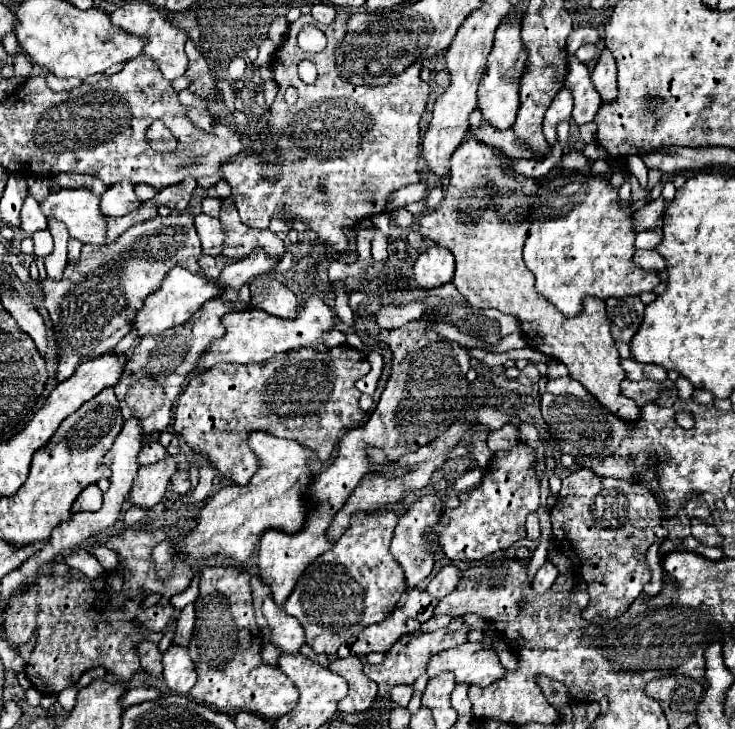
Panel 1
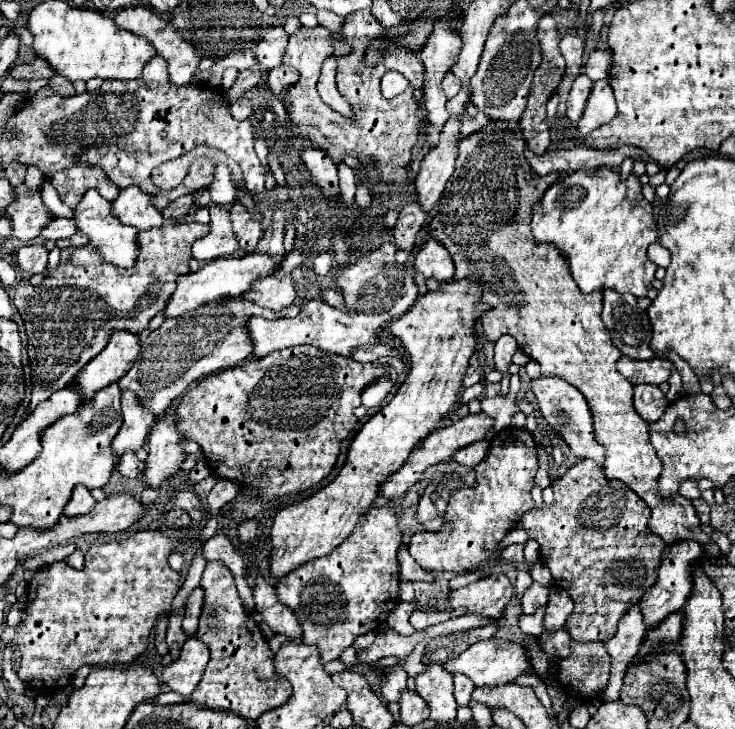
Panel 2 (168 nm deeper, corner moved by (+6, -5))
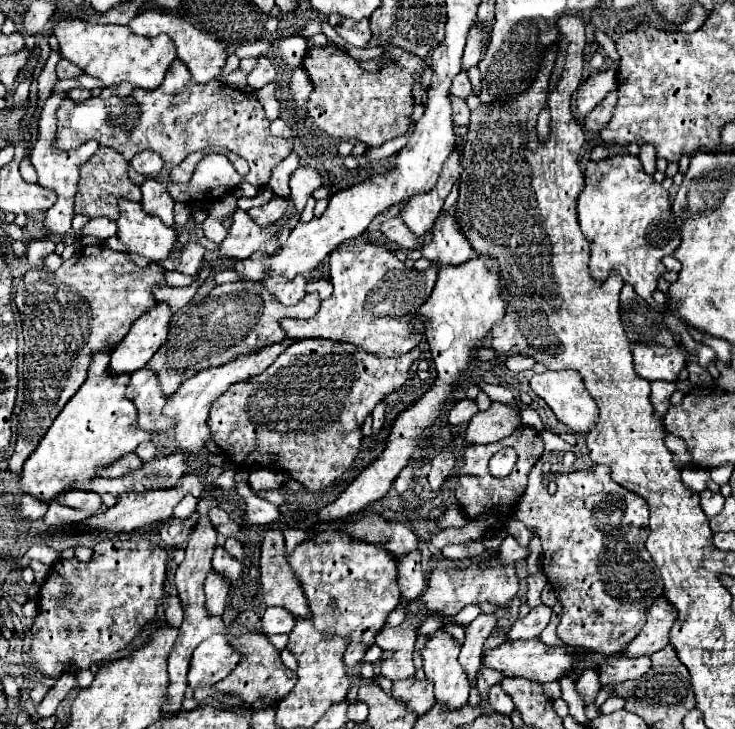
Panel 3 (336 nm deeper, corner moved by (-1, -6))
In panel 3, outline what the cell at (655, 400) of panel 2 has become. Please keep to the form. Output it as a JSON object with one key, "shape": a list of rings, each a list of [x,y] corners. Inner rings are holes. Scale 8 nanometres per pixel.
{"shape":[[[652,382],[650,400],[652,400],[652,406],[660,418],[666,414],[668,406],[670,406],[670,396],[674,390],[676,390],[674,382]]]}

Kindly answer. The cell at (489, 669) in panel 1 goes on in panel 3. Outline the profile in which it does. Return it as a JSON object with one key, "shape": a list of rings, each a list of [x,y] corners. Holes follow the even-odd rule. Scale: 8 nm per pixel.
{"shape":[[[538,638],[534,640],[516,640],[516,642],[504,642],[500,648],[488,650],[482,656],[482,664],[494,670],[504,672],[506,676],[520,676],[520,678],[528,678],[528,680],[536,680],[536,682],[554,682],[562,676],[568,676],[574,670],[574,664],[578,662],[578,656],[566,648],[566,646],[548,646],[544,642],[540,642]]]}

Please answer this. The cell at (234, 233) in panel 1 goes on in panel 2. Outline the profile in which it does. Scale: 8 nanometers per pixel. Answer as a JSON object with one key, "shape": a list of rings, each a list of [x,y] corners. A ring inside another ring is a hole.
{"shape":[[[233,201],[231,209],[229,209],[229,217],[231,217],[233,233],[235,233],[235,239],[239,241],[241,251],[245,251],[245,253],[253,251],[255,245],[259,243],[259,239],[263,237],[263,227],[247,215],[247,211],[243,209],[243,205],[239,201]]]}

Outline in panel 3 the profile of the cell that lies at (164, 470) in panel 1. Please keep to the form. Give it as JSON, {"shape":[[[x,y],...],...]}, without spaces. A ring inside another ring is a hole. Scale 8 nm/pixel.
{"shape":[[[282,340],[278,344],[270,344],[270,348],[262,348],[262,352],[252,352],[250,356],[238,356],[238,360],[230,360],[230,364],[222,364],[222,366],[216,366],[216,368],[206,368],[202,372],[196,372],[190,380],[184,380],[178,386],[178,392],[174,392],[170,396],[170,400],[166,402],[166,406],[164,406],[164,414],[178,420],[178,424],[174,428],[176,446],[184,452],[196,454],[206,444],[206,440],[210,438],[206,418],[208,418],[208,412],[210,412],[210,406],[214,404],[214,400],[222,392],[226,392],[234,382],[242,382],[242,380],[248,380],[248,378],[258,376],[260,372],[264,372],[264,368],[268,368],[278,358],[278,354],[282,354],[292,342],[294,340]]]}

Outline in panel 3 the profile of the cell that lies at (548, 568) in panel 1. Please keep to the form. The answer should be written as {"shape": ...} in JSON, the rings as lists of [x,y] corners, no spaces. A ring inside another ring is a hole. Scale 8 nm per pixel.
{"shape":[[[544,604],[530,610],[528,616],[516,620],[508,630],[508,640],[522,640],[522,638],[538,638],[538,634],[546,628],[552,610]]]}

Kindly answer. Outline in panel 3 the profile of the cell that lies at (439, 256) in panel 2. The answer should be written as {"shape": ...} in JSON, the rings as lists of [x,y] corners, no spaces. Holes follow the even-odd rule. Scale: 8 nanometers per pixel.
{"shape":[[[454,214],[438,216],[436,224],[432,226],[432,240],[422,248],[422,256],[436,264],[464,264],[474,256],[474,248],[466,236],[462,236],[462,228],[458,228],[458,220]]]}

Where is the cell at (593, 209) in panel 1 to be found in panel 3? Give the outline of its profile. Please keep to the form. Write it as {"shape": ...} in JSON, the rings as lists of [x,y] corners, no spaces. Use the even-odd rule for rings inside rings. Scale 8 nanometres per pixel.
{"shape":[[[610,156],[600,162],[588,162],[584,170],[586,186],[578,198],[578,220],[584,236],[590,242],[590,272],[592,278],[604,280],[610,270],[618,272],[626,284],[634,286],[636,294],[644,300],[652,302],[652,292],[656,290],[658,278],[666,272],[662,264],[662,256],[672,254],[680,244],[680,226],[672,214],[672,206],[668,200],[668,190],[662,188],[650,174],[642,170],[638,156]]]}

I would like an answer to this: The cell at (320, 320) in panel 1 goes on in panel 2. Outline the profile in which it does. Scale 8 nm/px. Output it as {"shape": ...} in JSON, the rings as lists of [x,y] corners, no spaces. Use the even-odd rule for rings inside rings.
{"shape":[[[383,243],[371,255],[365,255],[337,271],[335,281],[347,301],[347,309],[329,307],[327,303],[317,303],[315,299],[311,299],[301,307],[301,313],[293,319],[267,321],[263,317],[251,317],[247,321],[247,335],[253,343],[251,357],[261,359],[277,349],[297,345],[313,345],[327,353],[349,357],[353,347],[377,343],[385,327],[391,321],[399,319],[417,299],[417,283],[411,277],[411,269],[399,265],[395,261],[395,253],[397,247],[393,243]]]}

